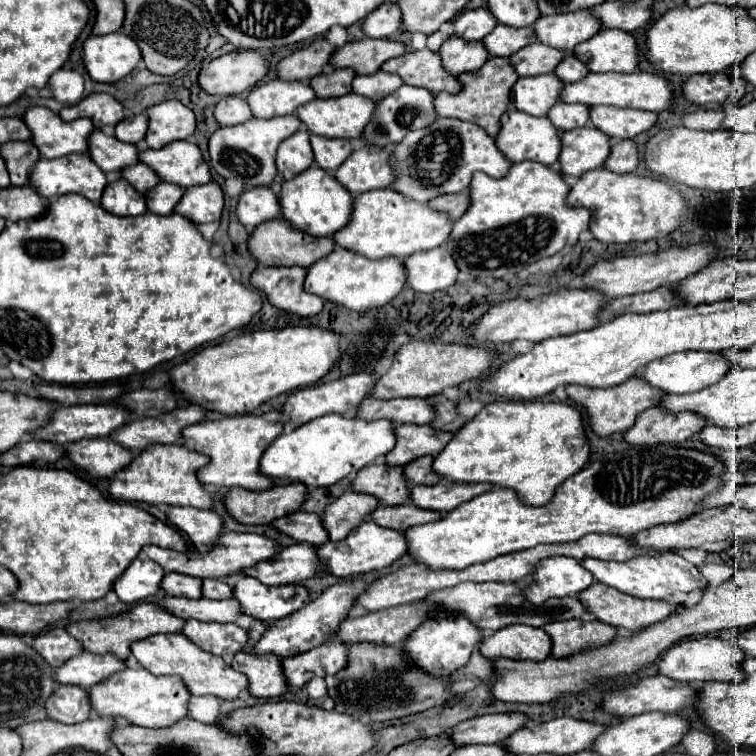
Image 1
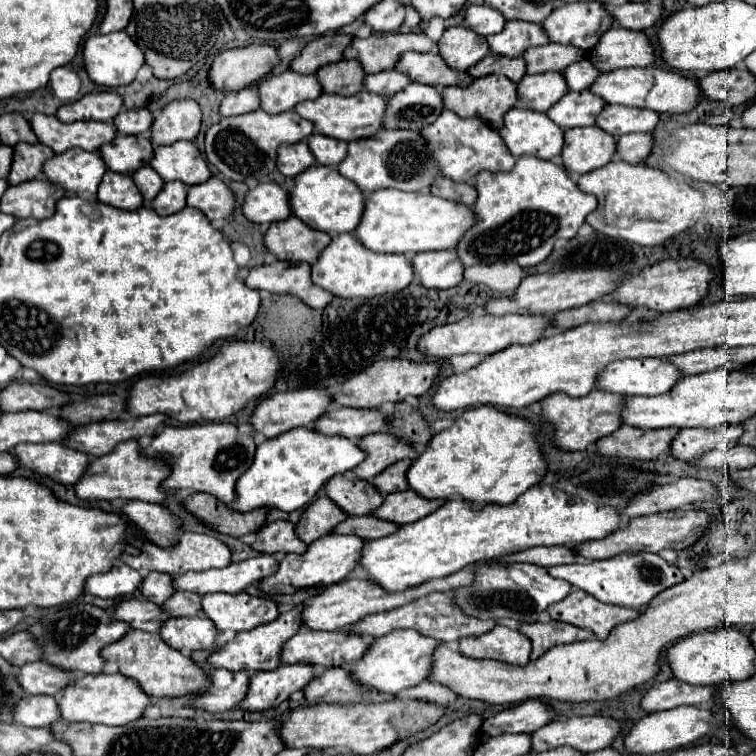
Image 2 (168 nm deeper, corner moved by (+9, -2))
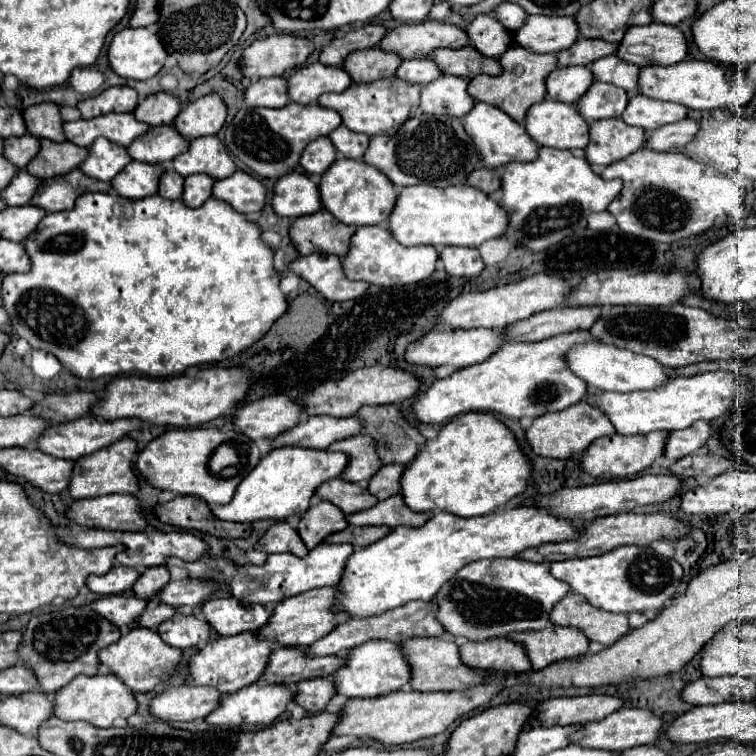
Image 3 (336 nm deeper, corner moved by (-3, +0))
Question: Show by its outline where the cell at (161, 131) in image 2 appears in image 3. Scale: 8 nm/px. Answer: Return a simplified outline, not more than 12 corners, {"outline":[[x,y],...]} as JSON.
{"outline":[[218,95],[182,107],[174,127],[182,137],[216,135],[226,119]]}

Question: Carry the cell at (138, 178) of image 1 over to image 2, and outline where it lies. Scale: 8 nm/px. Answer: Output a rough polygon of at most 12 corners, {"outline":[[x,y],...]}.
{"outline":[[150,167],[134,171],[136,187],[146,203],[164,187],[162,177]]}

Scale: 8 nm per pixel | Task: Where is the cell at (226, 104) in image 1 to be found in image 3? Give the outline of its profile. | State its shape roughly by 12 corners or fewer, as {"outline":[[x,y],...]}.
{"outline":[[286,79],[252,81],[244,93],[250,107],[284,107]]}

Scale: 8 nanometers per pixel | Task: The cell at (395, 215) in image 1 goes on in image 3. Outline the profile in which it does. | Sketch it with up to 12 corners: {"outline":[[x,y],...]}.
{"outline":[[470,185],[400,189],[388,231],[406,247],[480,247],[508,213]]}

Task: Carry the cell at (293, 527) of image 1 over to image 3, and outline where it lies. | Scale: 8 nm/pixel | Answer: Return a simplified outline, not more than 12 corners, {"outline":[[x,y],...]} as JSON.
{"outline":[[274,523],[256,543],[266,553],[308,555],[298,531]]}

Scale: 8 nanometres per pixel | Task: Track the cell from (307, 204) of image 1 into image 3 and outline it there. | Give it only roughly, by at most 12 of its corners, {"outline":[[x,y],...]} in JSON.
{"outline":[[338,159],[320,203],[344,225],[384,225],[396,189],[378,169]]}

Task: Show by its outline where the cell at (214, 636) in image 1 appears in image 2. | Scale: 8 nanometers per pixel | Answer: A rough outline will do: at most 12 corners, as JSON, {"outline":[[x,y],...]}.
{"outline":[[172,617],[160,637],[176,651],[212,649],[208,617]]}

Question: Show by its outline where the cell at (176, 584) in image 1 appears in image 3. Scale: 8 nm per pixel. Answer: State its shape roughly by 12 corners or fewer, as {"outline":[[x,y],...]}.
{"outline":[[162,567],[146,569],[136,581],[140,599],[154,599],[170,581]]}

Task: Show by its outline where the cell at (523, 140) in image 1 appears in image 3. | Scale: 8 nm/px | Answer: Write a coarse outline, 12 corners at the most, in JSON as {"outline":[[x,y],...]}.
{"outline":[[540,101],[526,115],[542,147],[584,149],[588,123],[574,105]]}

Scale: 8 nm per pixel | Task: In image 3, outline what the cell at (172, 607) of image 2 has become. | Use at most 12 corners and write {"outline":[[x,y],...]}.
{"outline":[[152,599],[140,627],[156,629],[162,621],[178,615],[180,609]]}

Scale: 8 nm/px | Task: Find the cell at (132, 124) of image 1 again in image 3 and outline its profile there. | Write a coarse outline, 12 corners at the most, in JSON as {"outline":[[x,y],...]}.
{"outline":[[148,95],[134,117],[150,127],[170,125],[180,103],[174,95]]}

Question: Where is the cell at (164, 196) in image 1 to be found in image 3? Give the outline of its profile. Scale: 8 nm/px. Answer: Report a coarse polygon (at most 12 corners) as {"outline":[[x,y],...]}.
{"outline":[[188,175],[182,201],[200,207],[212,195],[214,179]]}

